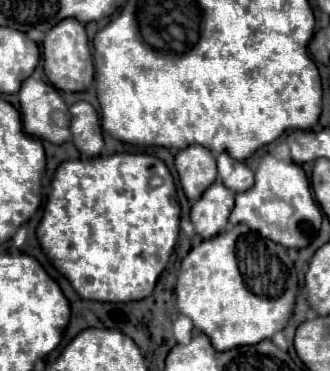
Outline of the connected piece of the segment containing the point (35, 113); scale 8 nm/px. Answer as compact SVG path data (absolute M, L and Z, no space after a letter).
M25 79L19 91L23 127L31 137L51 143L71 141L69 109L57 89L41 79Z

